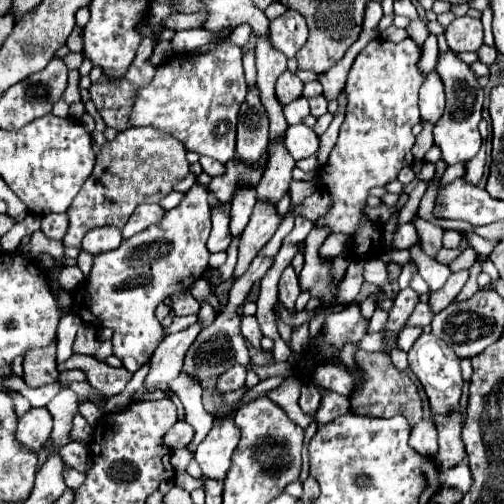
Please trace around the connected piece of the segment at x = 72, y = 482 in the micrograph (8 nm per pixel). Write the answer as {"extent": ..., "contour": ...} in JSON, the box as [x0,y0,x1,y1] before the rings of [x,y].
{"extent":[65,469,85,489],"contour":[[[65,469],[65,485],[69,487],[69,489],[75,489],[75,487],[79,487],[81,483],[83,483],[83,479],[85,479],[85,473],[79,473],[79,471],[75,471],[75,469]]]}

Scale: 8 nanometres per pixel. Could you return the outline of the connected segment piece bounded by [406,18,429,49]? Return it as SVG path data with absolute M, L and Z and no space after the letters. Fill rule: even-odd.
M419 18L412 20L409 27L406 28L409 33L409 37L421 48L429 36L429 31L427 30L425 23Z

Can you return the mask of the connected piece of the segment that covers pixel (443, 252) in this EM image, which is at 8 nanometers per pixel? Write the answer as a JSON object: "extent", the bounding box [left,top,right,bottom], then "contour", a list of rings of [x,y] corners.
{"extent":[435,237,467,265],"contour":[[[461,237],[460,244],[456,249],[447,249],[443,247],[436,255],[435,260],[448,265],[467,247],[467,239],[465,237]]]}

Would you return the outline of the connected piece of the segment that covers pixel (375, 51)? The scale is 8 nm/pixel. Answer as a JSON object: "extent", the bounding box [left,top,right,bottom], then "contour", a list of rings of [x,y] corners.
{"extent":[317,39,425,241],"contour":[[[375,39],[355,57],[353,67],[347,75],[347,83],[345,83],[345,93],[347,93],[345,121],[341,125],[337,145],[333,147],[327,165],[319,169],[321,183],[333,197],[333,207],[323,219],[319,219],[317,225],[329,225],[333,233],[355,235],[355,239],[357,235],[365,235],[371,241],[381,241],[379,227],[363,215],[363,207],[373,187],[385,187],[385,183],[393,181],[403,167],[413,165],[411,147],[415,143],[415,135],[411,133],[411,129],[415,123],[419,123],[417,101],[419,101],[419,87],[425,79],[425,75],[419,73],[417,69],[419,57],[421,57],[421,51],[411,39],[405,39],[401,43],[391,43],[387,39]]]}

